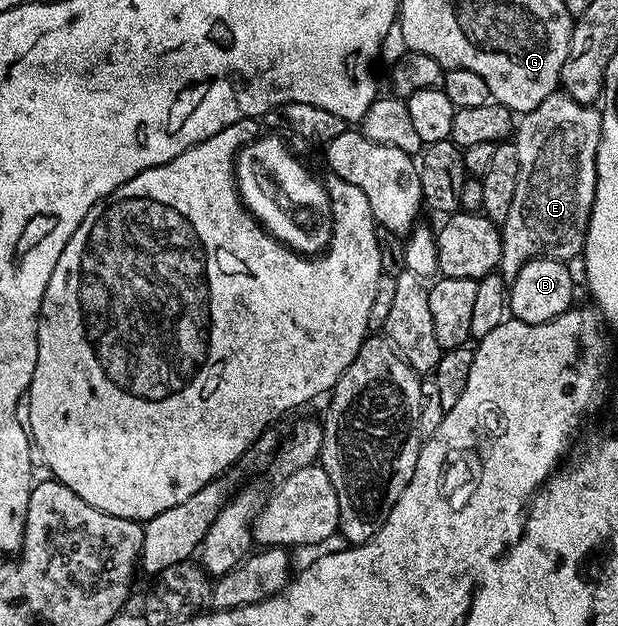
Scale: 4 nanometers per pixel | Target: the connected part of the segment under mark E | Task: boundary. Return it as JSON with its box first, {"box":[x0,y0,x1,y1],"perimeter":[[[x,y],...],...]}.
{"box":[498,91,602,283],"perimeter":[[[562,91],[551,93],[544,101],[537,103],[537,107],[533,111],[522,114],[518,118],[517,128],[513,133],[513,144],[517,147],[517,163],[519,164],[517,192],[513,195],[513,207],[509,207],[509,215],[501,222],[503,242],[501,243],[498,272],[503,274],[504,281],[510,283],[517,275],[517,271],[521,271],[521,267],[525,267],[525,263],[529,263],[535,257],[553,257],[567,263],[570,262],[570,257],[578,258],[582,254],[585,235],[589,227],[589,215],[593,211],[593,195],[597,191],[597,143],[601,143],[602,118],[602,112],[595,105],[577,103],[569,94]]]}

